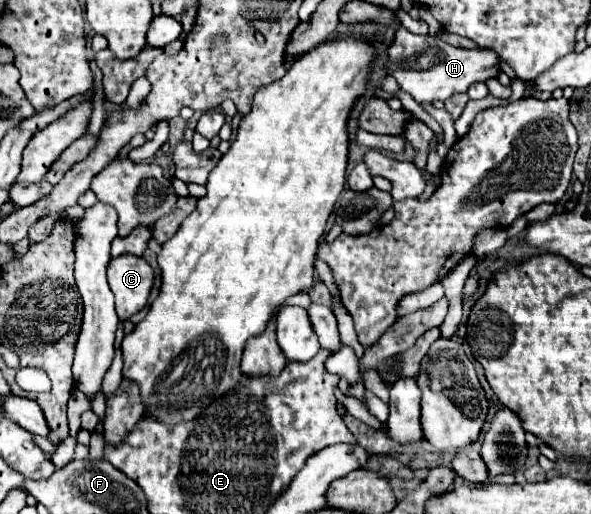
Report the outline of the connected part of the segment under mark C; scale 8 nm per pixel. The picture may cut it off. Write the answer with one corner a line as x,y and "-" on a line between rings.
124,254
108,264
108,284
116,296
116,314
128,320
140,312
154,286
154,270
144,258

